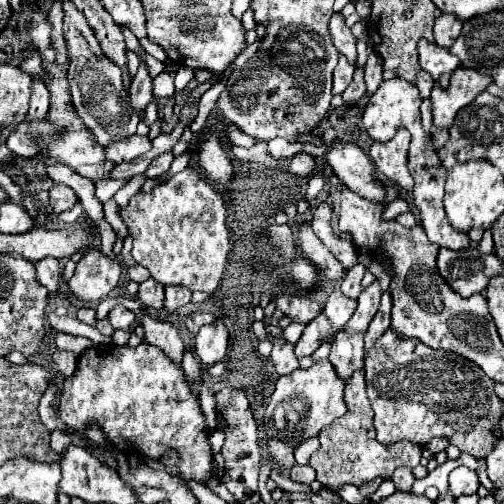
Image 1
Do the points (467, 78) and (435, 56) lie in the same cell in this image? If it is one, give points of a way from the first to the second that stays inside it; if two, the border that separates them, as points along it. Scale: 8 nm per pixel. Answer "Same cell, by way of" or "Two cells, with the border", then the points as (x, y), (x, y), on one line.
Two cells, with the border (436, 83), (439, 83), (443, 88), (448, 88), (452, 73), (459, 66), (461, 66)

